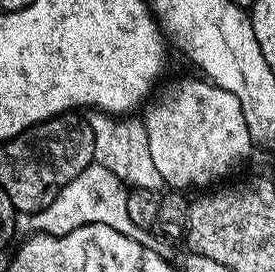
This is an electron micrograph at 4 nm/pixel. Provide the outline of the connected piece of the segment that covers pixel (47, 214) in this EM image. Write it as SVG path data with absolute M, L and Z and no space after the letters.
M92 163L85 167L85 171L81 171L81 175L77 175L77 179L70 181L46 207L20 216L17 225L20 230L27 229L28 234L51 233L54 237L60 237L77 227L101 223L105 227L113 227L113 231L121 231L121 235L137 243L151 245L152 230L137 227L137 223L129 219L128 192L128 186L121 179L117 179L117 175L109 171L109 167Z

